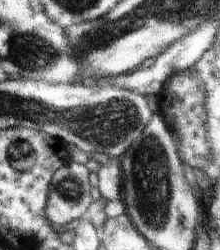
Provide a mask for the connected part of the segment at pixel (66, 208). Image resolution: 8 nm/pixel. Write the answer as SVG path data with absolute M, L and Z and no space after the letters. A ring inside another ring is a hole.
M69 162L67 165L60 167L54 173L51 181L50 193L48 194L46 217L51 221L51 225L66 225L84 217L87 209L95 201L95 189L93 175L89 172L85 164Z

